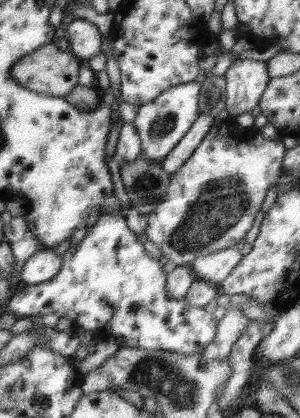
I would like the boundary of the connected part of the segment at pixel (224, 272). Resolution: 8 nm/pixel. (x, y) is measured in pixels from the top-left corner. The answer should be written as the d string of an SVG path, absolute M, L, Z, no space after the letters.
M231 246L208 256L201 256L190 264L193 274L198 279L220 284L242 262L242 253Z

